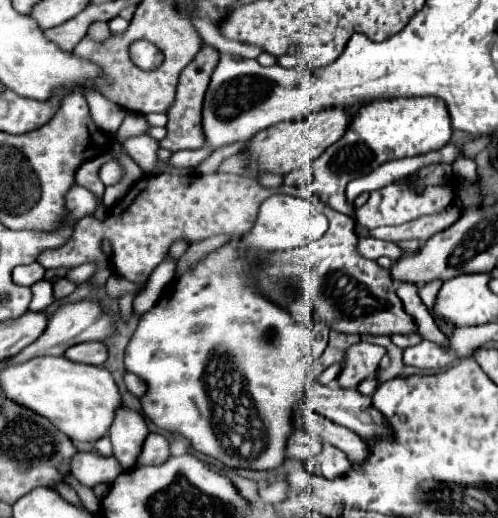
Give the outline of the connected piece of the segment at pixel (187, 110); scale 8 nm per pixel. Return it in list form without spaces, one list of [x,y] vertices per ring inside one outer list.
[[[207,43],[201,45],[199,53],[195,55],[195,59],[181,71],[179,75],[179,83],[177,83],[177,95],[173,105],[167,109],[167,137],[159,141],[159,145],[163,149],[169,147],[185,147],[185,149],[201,149],[203,143],[203,133],[201,133],[201,105],[203,105],[203,97],[209,85],[209,77],[213,73],[213,69],[219,63],[219,51]]]

